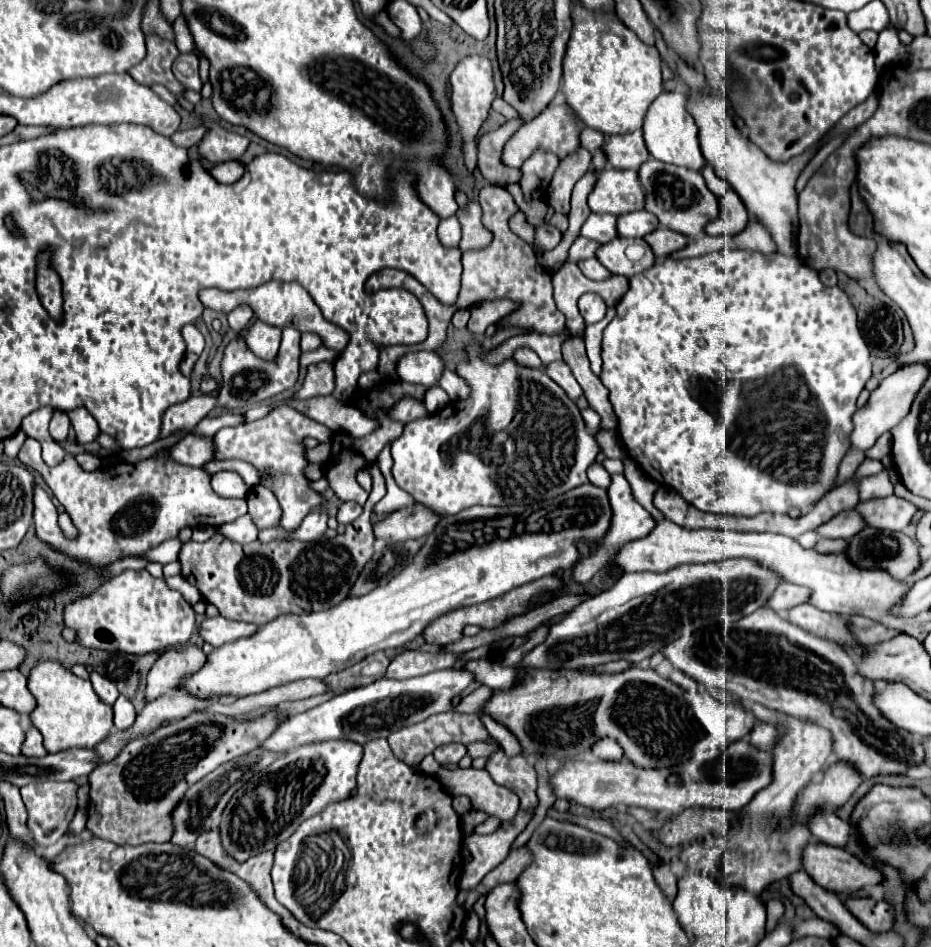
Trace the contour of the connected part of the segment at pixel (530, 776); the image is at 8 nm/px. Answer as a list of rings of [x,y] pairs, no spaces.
[[[498,747],[486,761],[486,771],[490,777],[516,793],[520,797],[520,807],[530,809],[538,807],[538,797],[536,797],[536,771],[534,765],[528,763],[522,755],[516,757],[506,757],[504,749]]]

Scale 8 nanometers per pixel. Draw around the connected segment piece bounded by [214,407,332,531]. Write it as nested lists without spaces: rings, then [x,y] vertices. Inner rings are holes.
[[[290,407],[274,409],[268,417],[258,421],[250,421],[238,427],[224,427],[214,435],[218,459],[242,459],[252,463],[264,473],[262,485],[270,487],[276,493],[278,503],[282,507],[282,519],[280,519],[282,531],[296,531],[302,519],[312,509],[324,505],[324,499],[308,487],[310,481],[304,477],[304,467],[308,465],[308,461],[304,457],[304,447],[300,441],[311,436],[320,443],[325,443],[330,441],[332,431],[326,425],[312,421]]]

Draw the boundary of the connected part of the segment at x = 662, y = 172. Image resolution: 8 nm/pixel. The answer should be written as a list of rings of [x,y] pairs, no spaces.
[[[648,159],[638,167],[638,179],[644,189],[644,211],[656,215],[660,227],[694,237],[702,233],[708,219],[718,217],[718,201],[710,199],[710,191],[698,171],[684,171],[684,167],[672,167],[656,159]]]

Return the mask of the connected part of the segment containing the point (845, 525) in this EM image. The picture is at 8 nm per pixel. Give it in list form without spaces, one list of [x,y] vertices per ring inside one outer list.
[[[852,509],[832,517],[828,523],[820,525],[816,531],[820,533],[820,537],[828,537],[828,539],[850,539],[858,535],[864,527],[866,527],[866,521],[862,519],[858,511]]]

